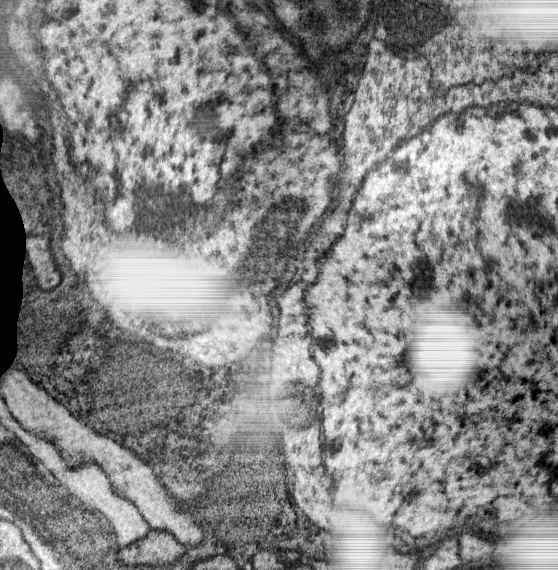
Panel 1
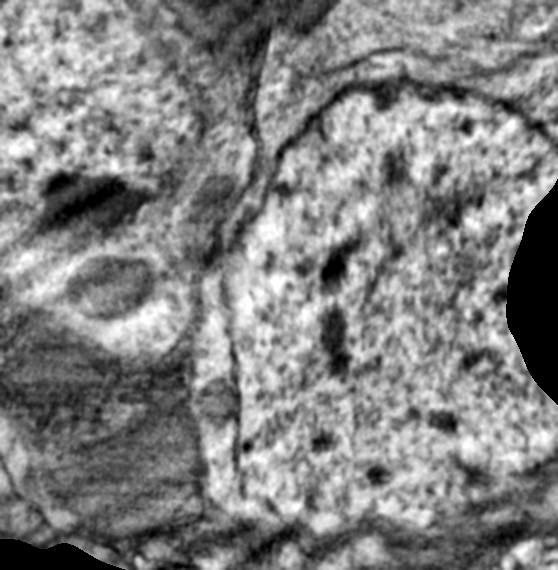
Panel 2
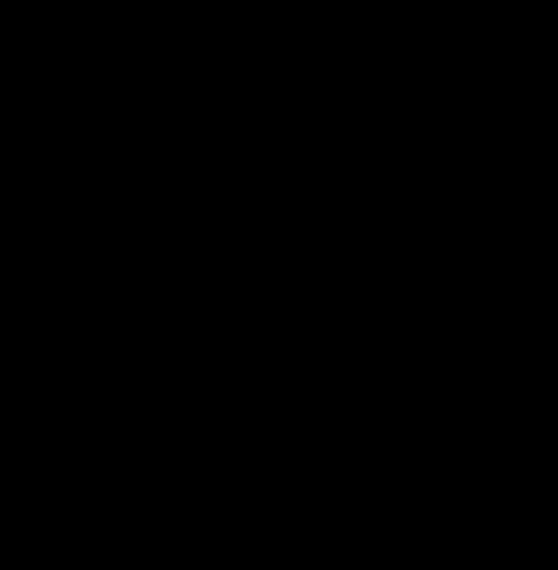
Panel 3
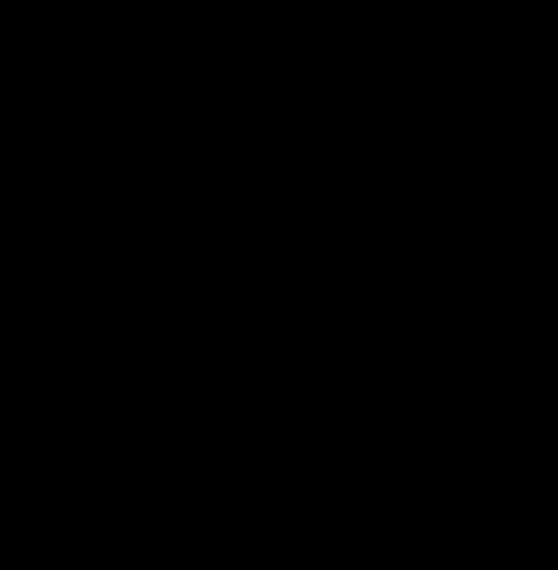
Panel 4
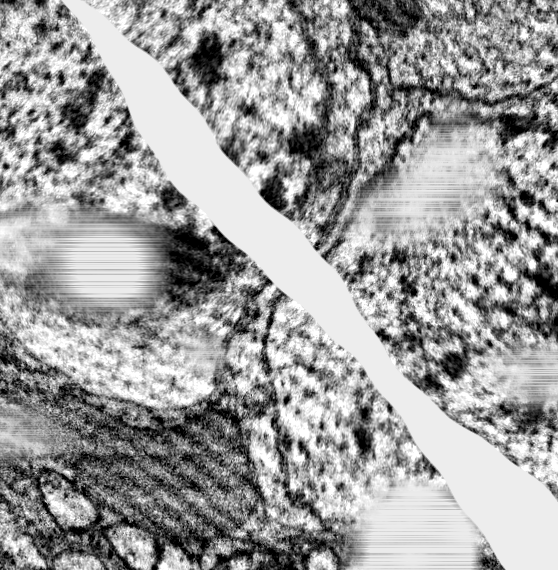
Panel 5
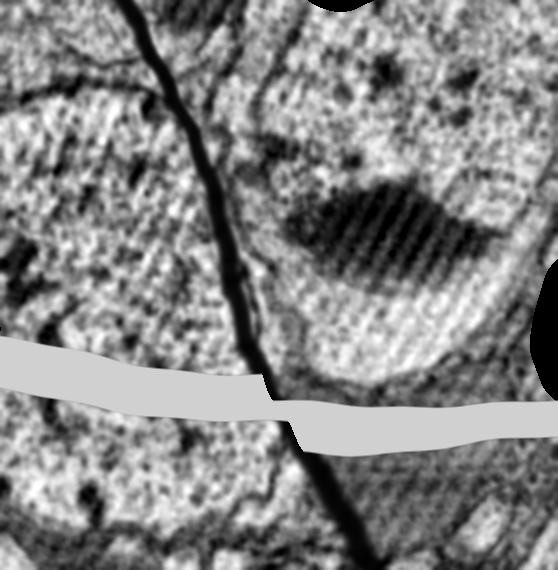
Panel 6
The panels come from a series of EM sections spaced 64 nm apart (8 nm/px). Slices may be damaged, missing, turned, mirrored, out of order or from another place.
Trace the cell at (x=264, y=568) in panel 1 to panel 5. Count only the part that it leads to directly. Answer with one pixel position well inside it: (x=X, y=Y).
(x=214, y=551)

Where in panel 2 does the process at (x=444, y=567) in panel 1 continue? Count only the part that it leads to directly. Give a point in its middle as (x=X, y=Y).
(x=336, y=562)

